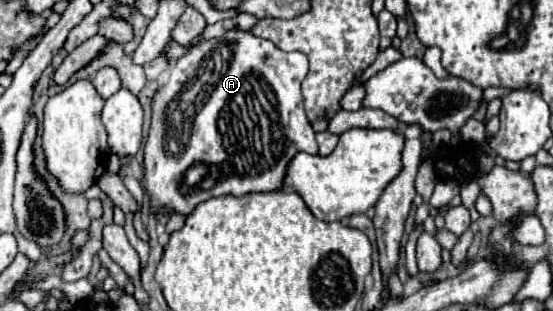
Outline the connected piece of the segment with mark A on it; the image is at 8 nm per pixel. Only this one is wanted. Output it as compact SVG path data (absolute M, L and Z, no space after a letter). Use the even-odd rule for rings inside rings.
M239 27L229 29L223 37L217 39L201 39L197 45L191 45L173 65L171 77L165 85L161 85L155 95L153 95L153 115L151 115L151 129L149 137L145 143L145 159L143 159L143 177L141 187L149 199L149 207L155 217L161 215L189 215L197 203L207 201L211 197L221 197L221 195L233 195L233 197L243 197L253 191L273 191L273 189L283 189L283 173L287 167L287 161L297 151L307 151L307 153L317 153L317 143L315 143L315 131L307 119L305 107L303 107L303 97L301 97L301 83L309 73L309 61L307 55L301 51L281 51L273 41L263 39L253 35L251 31L243 31ZM193 167L201 167L203 175L199 181L191 183L187 181L187 173Z

